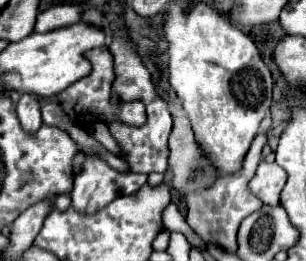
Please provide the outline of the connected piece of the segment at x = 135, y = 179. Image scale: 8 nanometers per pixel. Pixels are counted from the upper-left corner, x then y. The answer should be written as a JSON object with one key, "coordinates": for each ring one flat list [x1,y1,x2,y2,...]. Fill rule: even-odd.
{"coordinates":[[88,154,82,172,70,192,72,206,80,214,96,214,114,198,136,192,148,180,145,174,120,174,98,156]]}

